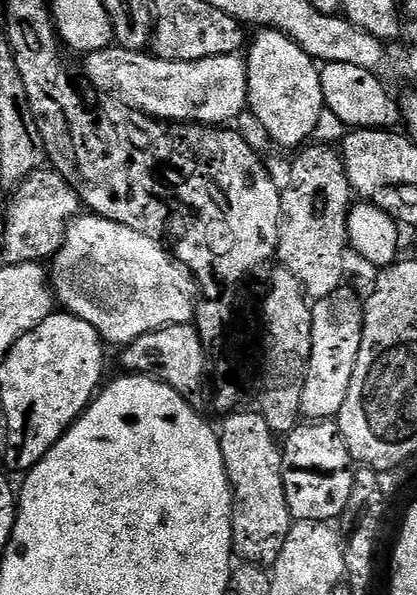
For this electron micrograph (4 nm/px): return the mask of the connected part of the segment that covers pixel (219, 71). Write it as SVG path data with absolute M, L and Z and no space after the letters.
M109 48L87 55L83 62L85 76L94 85L101 86L96 88L119 96L133 110L141 110L148 117L169 124L232 124L245 113L248 104L248 63L240 54L193 62L168 62L148 52Z

